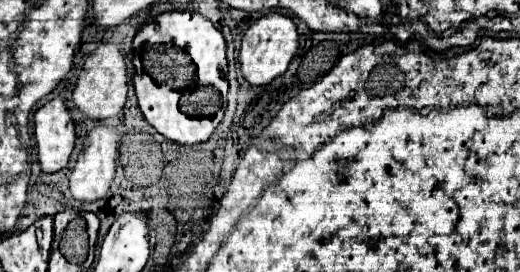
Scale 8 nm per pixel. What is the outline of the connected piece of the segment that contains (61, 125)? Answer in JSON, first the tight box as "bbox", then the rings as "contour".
{"bbox":[34,98,76,172],"contour":[[[54,98],[36,110],[34,138],[38,146],[38,162],[44,172],[66,168],[76,142],[76,132],[62,98]]]}

